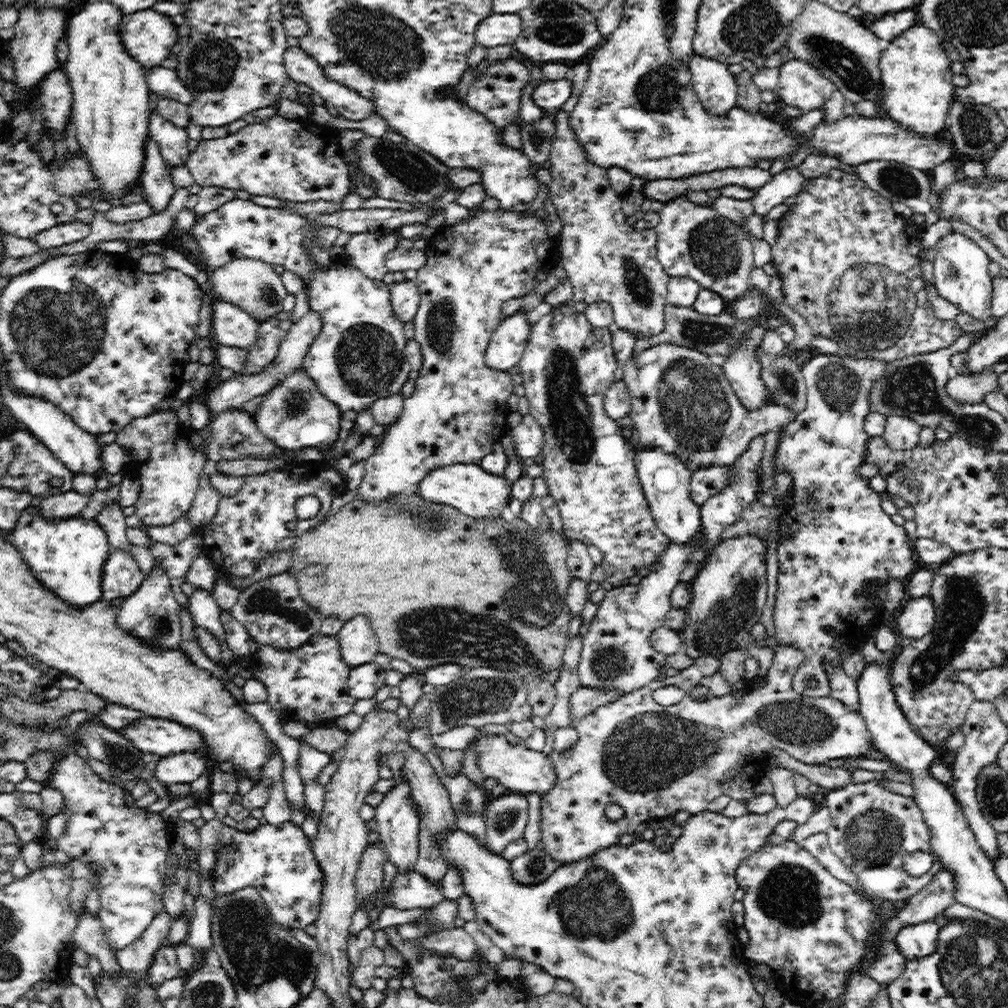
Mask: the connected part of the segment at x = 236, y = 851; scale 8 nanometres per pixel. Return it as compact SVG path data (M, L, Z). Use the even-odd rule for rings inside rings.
M292 821L278 825L266 823L251 831L241 831L235 827L222 825L220 848L213 869L215 894L233 894L236 890L254 887L260 893L261 900L264 901L265 908L276 925L291 930L304 930L306 926L315 924L318 919L324 891L324 872L316 861L308 836L304 834L302 827Z

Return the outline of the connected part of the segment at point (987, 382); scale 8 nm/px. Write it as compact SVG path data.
M986 369L974 375L957 374L946 384L946 391L952 399L964 404L982 403L988 392L1000 391L998 374Z

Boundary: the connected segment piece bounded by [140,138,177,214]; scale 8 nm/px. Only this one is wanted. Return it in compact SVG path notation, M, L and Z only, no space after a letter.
M148 138L145 154L147 158L142 178L140 178L140 184L144 190L143 201L152 207L153 214L158 214L166 210L177 187L172 182L171 168L163 160L158 144L151 138Z

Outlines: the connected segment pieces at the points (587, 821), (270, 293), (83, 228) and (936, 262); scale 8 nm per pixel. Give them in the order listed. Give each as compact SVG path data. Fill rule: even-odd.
M775 646L773 647L773 650L772 663L765 676L764 683L760 686L756 686L755 682L750 683L749 686L746 686L746 693L742 694L740 700L734 699L733 694L721 697L710 695L705 700L696 700L694 697L690 696L690 691L696 684L701 683L701 681L704 678L708 678L708 676L714 676L714 674L719 671L720 659L706 656L695 659L694 664L690 664L690 668L680 670L677 675L658 678L638 690L623 694L618 700L614 700L614 702L610 702L610 704L606 704L606 706L596 707L596 710L585 714L574 726L576 731L578 731L578 742L576 742L570 750L566 750L566 752L556 752L553 750L550 754L550 759L552 759L554 764L554 771L556 771L556 782L551 789L548 789L541 796L540 828L542 838L539 847L544 849L545 852L548 853L548 856L552 858L552 860L555 860L558 865L568 865L570 862L588 860L588 858L592 858L594 854L598 853L599 850L619 844L618 840L620 840L622 834L632 835L637 830L638 826L644 823L648 824L655 819L671 819L672 816L677 812L680 812L680 810L687 810L692 815L706 811L708 803L712 802L714 798L722 796L722 794L727 794L732 799L738 799L738 801L744 801L744 803L748 805L748 813L766 814L777 807L776 799L771 798L766 794L758 794L758 798L748 798L748 773L751 772L751 767L748 765L748 754L750 754L750 756L760 756L760 752L770 754L774 748L779 748L780 750L788 752L788 755L792 755L792 757L798 759L798 761L810 765L824 765L827 760L834 760L835 758L864 758L866 754L872 750L874 744L863 716L858 712L850 710L845 704L842 704L842 702L836 700L832 696L818 698L795 694L792 688L792 669L796 670L801 665L804 656L796 656L793 646ZM664 686L677 686L678 688L681 688L685 692L685 697L680 703L672 705L671 707L659 706L659 704L654 701L652 692L657 688L664 688ZM608 804L618 804L618 806L621 806L624 809L624 816L615 821L608 819L608 817L606 817L606 812L604 811Z
M246 257L235 258L224 266L210 269L209 282L220 299L239 306L260 323L282 312L282 301L289 294L282 283L280 269L262 260Z
M70 221L39 232L35 234L32 239L41 250L49 250L50 248L53 249L64 246L64 244L80 242L80 240L84 240L88 234L90 234L88 224Z
M955 231L943 236L934 247L936 258L933 260L933 284L937 292L948 302L958 306L962 313L966 312L972 318L986 321L992 315L993 279L987 269L991 260L984 250L969 236Z

